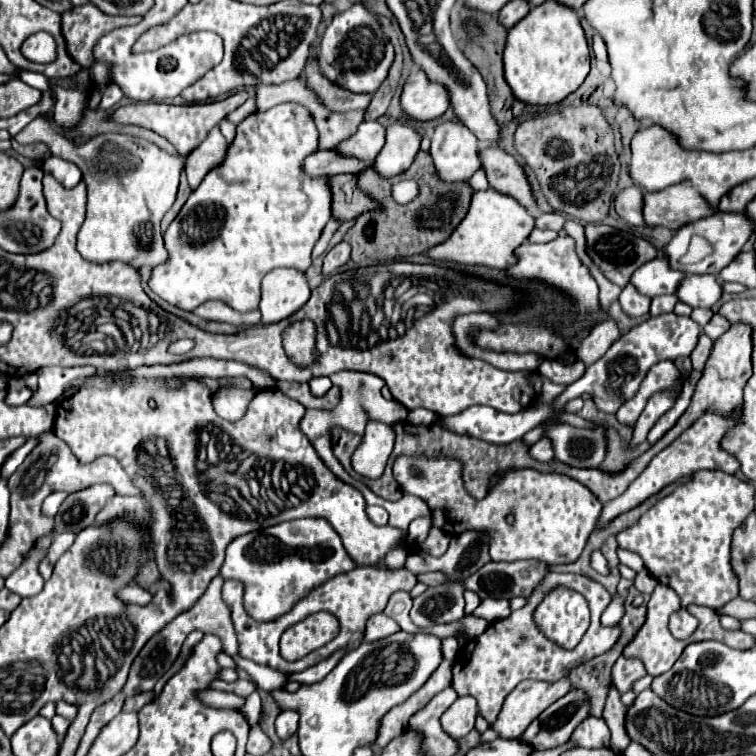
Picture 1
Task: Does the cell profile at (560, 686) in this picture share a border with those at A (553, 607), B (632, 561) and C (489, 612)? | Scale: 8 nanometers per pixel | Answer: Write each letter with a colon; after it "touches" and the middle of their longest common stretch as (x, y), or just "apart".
A: apart
B: apart
C: apart

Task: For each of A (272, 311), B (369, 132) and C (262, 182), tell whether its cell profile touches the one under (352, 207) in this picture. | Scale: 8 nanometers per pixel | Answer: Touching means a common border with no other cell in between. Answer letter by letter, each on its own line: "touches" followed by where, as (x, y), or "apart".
A: apart
B: apart
C: touches (331, 194)

